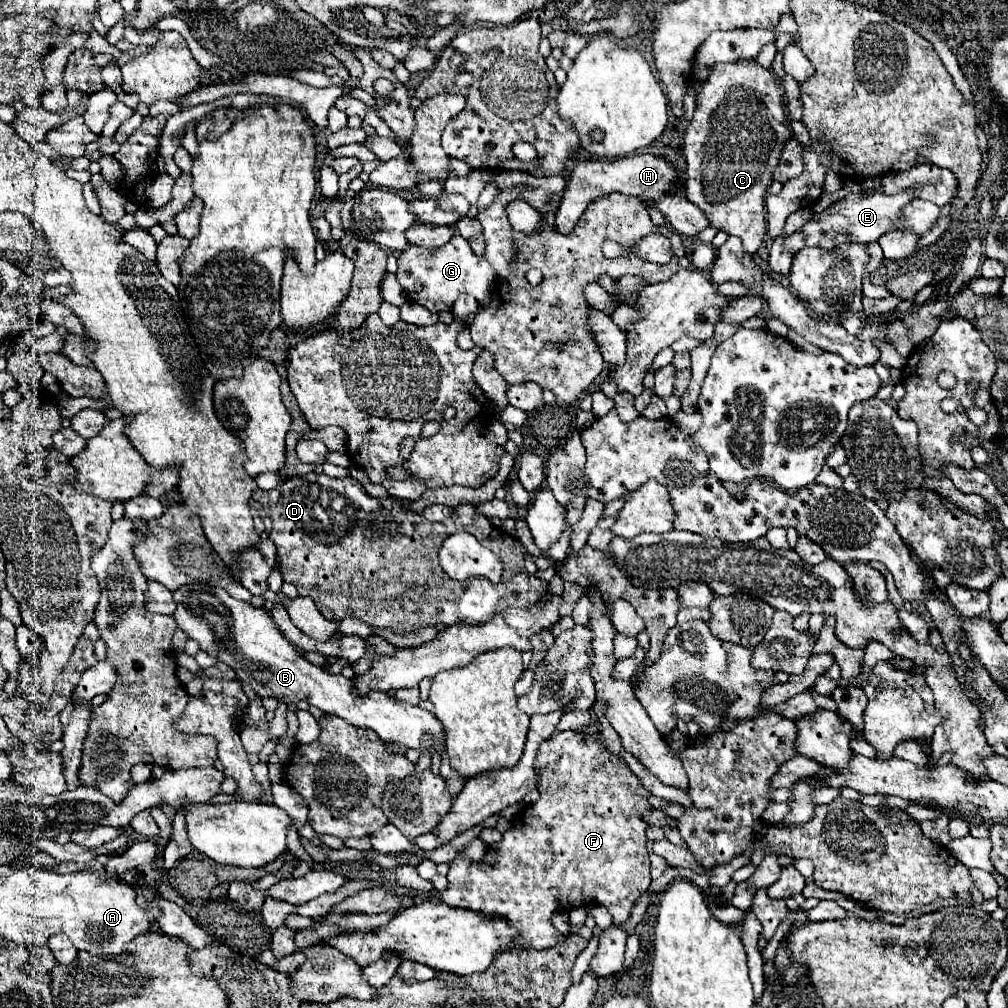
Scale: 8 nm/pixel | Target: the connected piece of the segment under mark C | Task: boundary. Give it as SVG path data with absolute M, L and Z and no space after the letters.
M738 58L708 68L708 78L700 84L696 110L684 134L684 194L708 214L710 226L738 236L750 254L756 254L764 240L764 200L790 136L784 90L772 68L760 66L754 58Z

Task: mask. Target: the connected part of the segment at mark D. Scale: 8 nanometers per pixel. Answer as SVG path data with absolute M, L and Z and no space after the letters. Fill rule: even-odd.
M316 472L284 480L282 486L278 484L272 490L254 490L252 498L264 508L264 512L272 520L272 530L268 538L276 544L276 558L284 582L294 584L300 596L310 596L316 602L316 608L322 612L322 616L332 622L356 618L368 626L392 630L404 636L408 632L414 632L422 624L482 624L510 606L530 608L538 604L548 592L548 584L544 580L540 580L538 576L530 576L526 572L520 542L508 536L504 530L492 526L492 522L486 516L476 514L474 506L454 508L452 516L446 522L428 522L422 514L414 514L400 508L398 498L370 498L366 490L350 476L332 478ZM456 524L460 530L476 536L476 540L480 540L482 546L490 548L502 558L504 574L498 584L478 578L456 582L444 574L438 562L438 550L448 532L456 532Z

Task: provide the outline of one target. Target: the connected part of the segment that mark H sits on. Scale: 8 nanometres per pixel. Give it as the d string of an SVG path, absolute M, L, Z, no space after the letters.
M634 154L634 156L626 156L626 158L592 158L592 160L578 160L574 164L574 168L570 170L570 178L564 190L564 198L562 198L562 206L556 214L556 228L562 234L568 234L574 224L580 220L580 216L584 214L584 210L600 196L608 194L608 192L622 192L626 196L636 196L636 198L644 198L644 200L658 200L660 196L664 196L670 188L672 182L676 178L674 168L662 160L660 156L652 156L652 154Z

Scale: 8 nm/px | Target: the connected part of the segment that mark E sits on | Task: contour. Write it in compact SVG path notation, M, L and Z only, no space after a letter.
M908 188L908 190L902 190L902 192L894 194L894 196L874 192L874 194L860 194L860 196L854 194L854 198L842 198L842 202L834 202L834 206L828 206L824 212L814 214L800 232L790 234L786 238L786 248L790 248L792 252L798 252L804 246L834 248L834 236L838 232L850 234L850 242L868 244L868 242L878 240L886 232L902 230L904 226L898 222L900 214L902 214L902 206L908 206L914 198L918 198L916 192L918 192L916 188Z

